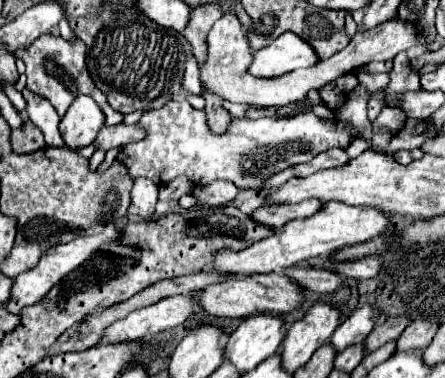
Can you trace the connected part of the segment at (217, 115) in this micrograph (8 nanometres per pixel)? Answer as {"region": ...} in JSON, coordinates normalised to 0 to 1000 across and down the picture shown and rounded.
{"region":[[[456,246],[461,267],[465,267],[465,283],[461,283],[461,299],[470,310],[470,331],[483,352],[497,352],[501,341],[510,341],[510,331],[519,325],[519,304],[501,288],[501,262],[488,257],[483,246]]]}

